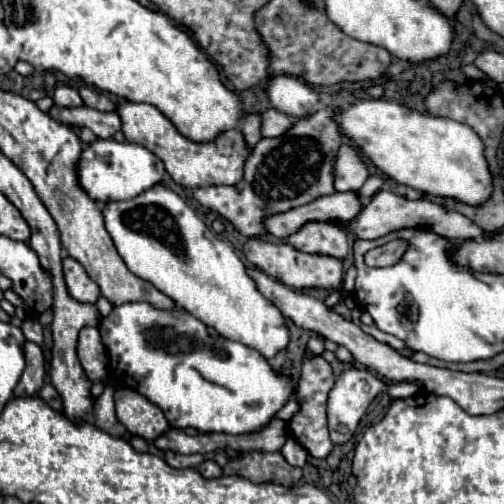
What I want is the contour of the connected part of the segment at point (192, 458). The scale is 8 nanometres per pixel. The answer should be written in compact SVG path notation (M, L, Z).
M166 451L164 461L166 461L170 467L186 469L186 467L198 467L198 465L204 461L204 455L182 455L182 453Z

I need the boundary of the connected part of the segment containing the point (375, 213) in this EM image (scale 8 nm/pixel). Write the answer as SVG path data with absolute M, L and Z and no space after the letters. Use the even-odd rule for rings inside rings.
M378 191L366 207L362 207L358 219L356 219L356 233L360 233L360 239L380 239L392 231L400 231L404 227L420 227L420 229L432 229L434 233L450 239L450 241L464 241L464 239L476 239L482 237L484 231L464 217L462 213L448 209L440 203L434 203L432 199L418 199L418 201L408 201L392 191Z

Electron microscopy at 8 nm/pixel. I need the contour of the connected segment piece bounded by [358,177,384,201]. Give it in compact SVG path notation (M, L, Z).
M370 177L370 179L360 187L360 191L358 191L360 199L362 199L362 201L370 199L370 197L372 197L380 187L382 187L382 183L384 183L384 179L382 179L382 177Z

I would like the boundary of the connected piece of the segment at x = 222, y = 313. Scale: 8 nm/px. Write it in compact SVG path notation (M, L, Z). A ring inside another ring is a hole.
M154 185L134 199L110 201L102 215L106 231L126 267L168 295L176 307L214 327L222 337L256 349L264 359L286 351L290 343L286 317L258 291L230 245L222 243L222 255L216 251L206 225L172 189Z

